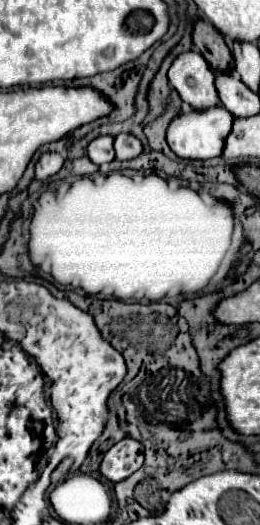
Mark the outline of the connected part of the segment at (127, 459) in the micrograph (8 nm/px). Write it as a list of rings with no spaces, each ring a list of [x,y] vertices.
[[[124,438],[104,454],[98,472],[106,480],[116,484],[126,480],[130,474],[134,474],[142,464],[144,464],[142,444],[132,438]]]

